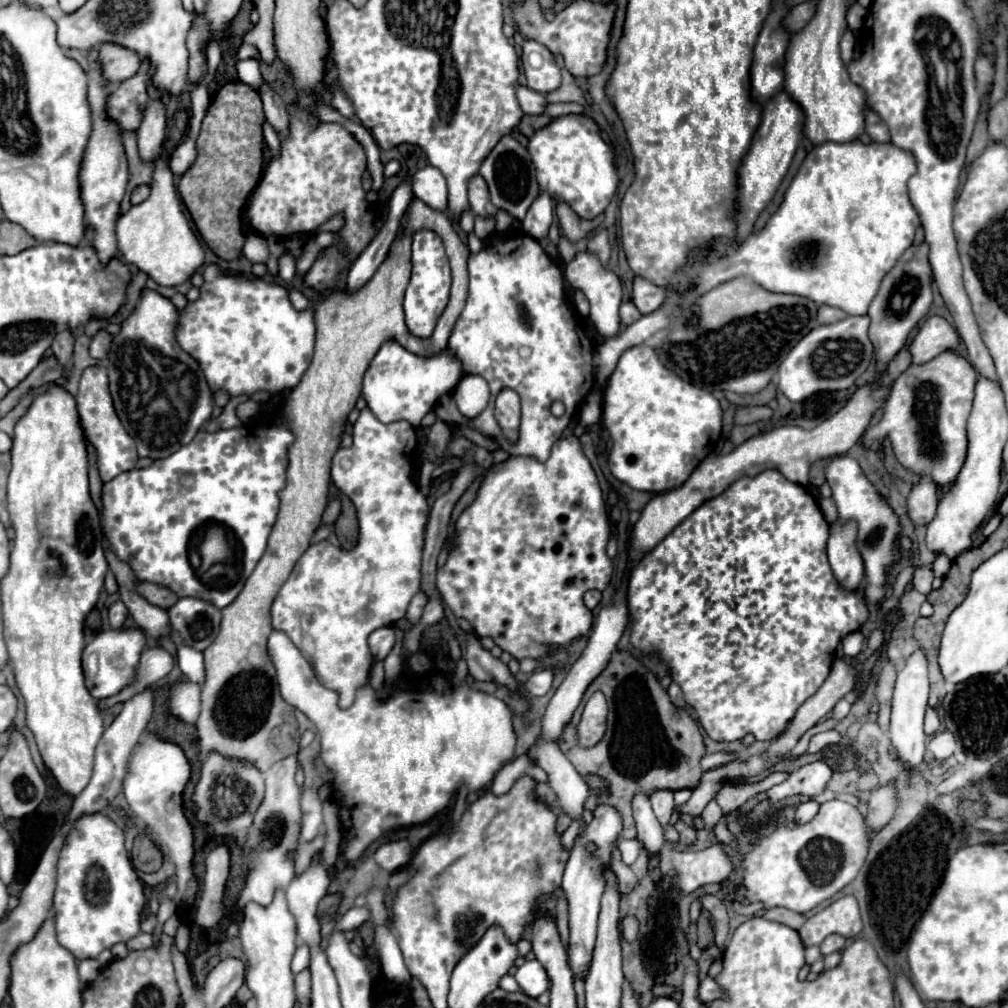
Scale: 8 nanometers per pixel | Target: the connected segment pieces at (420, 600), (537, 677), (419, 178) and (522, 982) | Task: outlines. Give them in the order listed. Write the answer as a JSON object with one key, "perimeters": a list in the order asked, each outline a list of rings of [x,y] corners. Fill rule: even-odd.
{"perimeters":[[[[418,591],[418,593],[412,597],[410,607],[408,607],[408,613],[406,613],[406,617],[410,619],[410,623],[416,623],[416,621],[420,619],[422,609],[424,609],[426,603],[428,603],[428,595],[426,595],[424,591]]],[[[544,669],[544,671],[536,671],[532,673],[532,677],[524,683],[524,693],[528,693],[530,697],[540,697],[540,695],[546,695],[552,687],[552,681],[554,681],[554,673],[550,669]]],[[[426,165],[424,169],[416,171],[412,175],[412,187],[414,195],[422,199],[428,207],[436,211],[446,211],[446,181],[438,169]]],[[[536,959],[534,961],[526,961],[522,967],[518,967],[514,979],[520,985],[520,989],[528,997],[534,997],[534,999],[540,997],[544,991],[548,991],[548,987],[550,987],[548,973]]]]}

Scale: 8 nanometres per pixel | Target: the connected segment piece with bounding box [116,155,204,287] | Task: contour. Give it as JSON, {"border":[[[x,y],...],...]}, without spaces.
{"border":[[[162,155],[154,161],[154,175],[150,187],[150,197],[140,205],[132,205],[118,219],[118,251],[126,257],[128,263],[134,263],[140,271],[146,271],[156,283],[174,287],[184,283],[200,265],[204,265],[204,251],[198,237],[190,229],[186,215],[180,209],[170,163]]]}

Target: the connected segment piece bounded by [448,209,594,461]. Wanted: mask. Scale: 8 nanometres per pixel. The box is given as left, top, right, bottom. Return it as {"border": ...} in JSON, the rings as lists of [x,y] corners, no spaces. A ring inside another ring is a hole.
{"border":[[[498,209],[492,217],[498,235],[490,241],[490,247],[482,247],[480,253],[468,257],[470,291],[466,307],[448,339],[448,351],[460,361],[462,373],[484,377],[492,393],[486,409],[478,417],[462,423],[462,427],[472,427],[478,433],[492,437],[500,449],[512,457],[528,455],[546,461],[552,445],[560,439],[582,399],[594,385],[592,345],[590,339],[584,339],[572,311],[564,303],[562,271],[550,255],[528,235],[526,243],[522,239],[504,239],[512,221],[510,213]],[[504,387],[514,389],[522,399],[520,439],[516,445],[510,445],[504,439],[494,419],[494,399]],[[554,401],[564,403],[566,411],[562,417],[552,415],[550,407]]]}

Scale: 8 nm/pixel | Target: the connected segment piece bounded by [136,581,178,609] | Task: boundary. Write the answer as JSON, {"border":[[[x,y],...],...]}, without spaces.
{"border":[[[138,581],[136,583],[136,593],[140,597],[144,597],[148,603],[152,605],[158,605],[162,609],[168,609],[168,605],[174,605],[176,603],[176,595],[160,585],[152,585],[152,583],[146,583],[146,581]]]}

